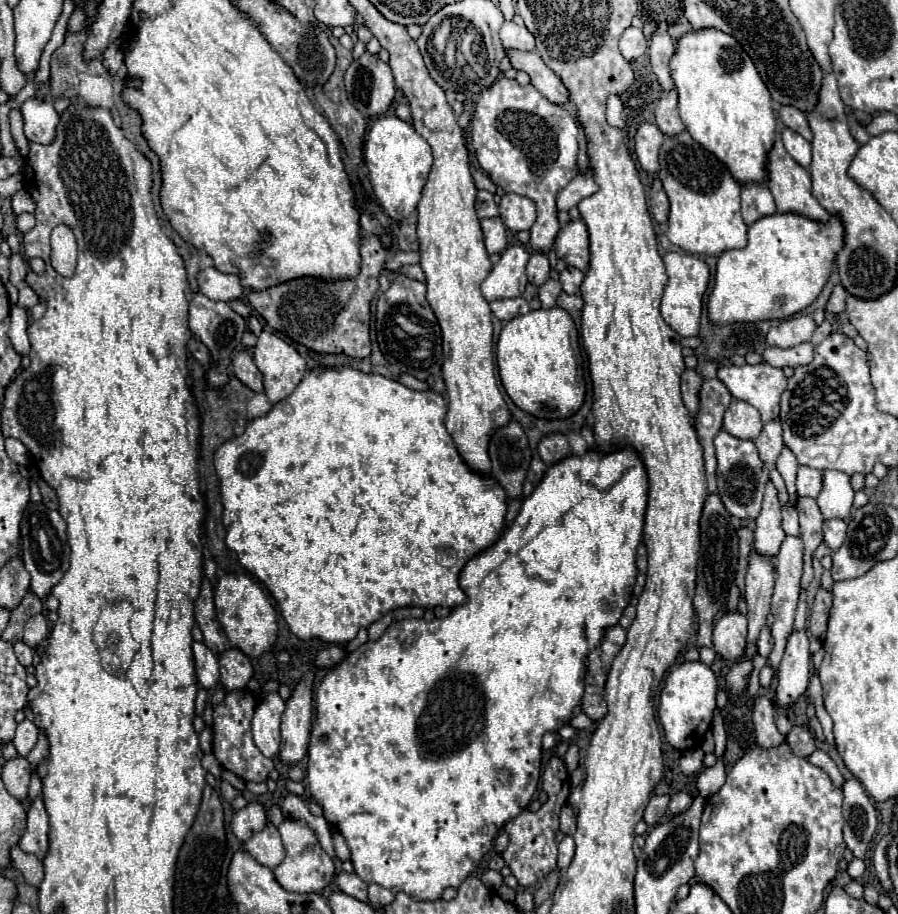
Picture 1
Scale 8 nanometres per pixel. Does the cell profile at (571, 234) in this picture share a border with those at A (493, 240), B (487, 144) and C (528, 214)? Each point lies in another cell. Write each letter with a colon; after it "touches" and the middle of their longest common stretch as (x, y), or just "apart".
A: apart
B: touches (555, 236)
C: apart

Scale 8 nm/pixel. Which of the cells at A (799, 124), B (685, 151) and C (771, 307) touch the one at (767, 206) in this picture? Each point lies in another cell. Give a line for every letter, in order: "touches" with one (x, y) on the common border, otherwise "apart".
A: apart
B: touches (740, 207)
C: touches (761, 217)

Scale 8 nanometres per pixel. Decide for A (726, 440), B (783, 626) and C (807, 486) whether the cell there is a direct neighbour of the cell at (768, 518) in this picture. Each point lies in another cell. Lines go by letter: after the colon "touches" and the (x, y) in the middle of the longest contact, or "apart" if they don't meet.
A: touches (762, 498)
B: touches (779, 547)
C: apart

